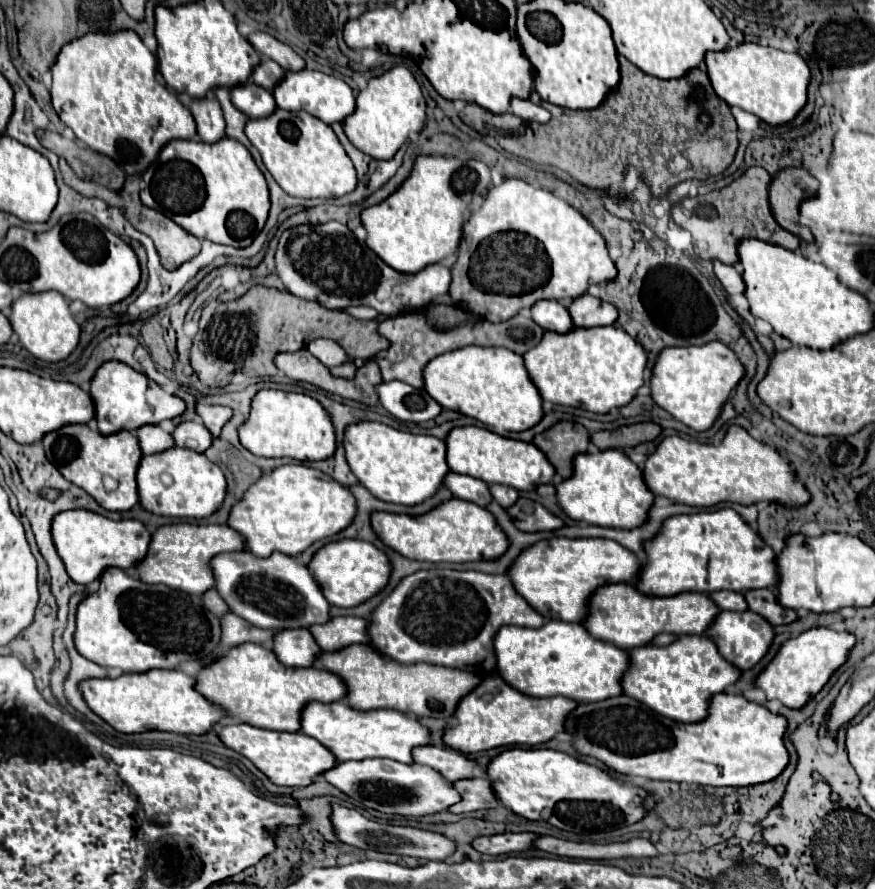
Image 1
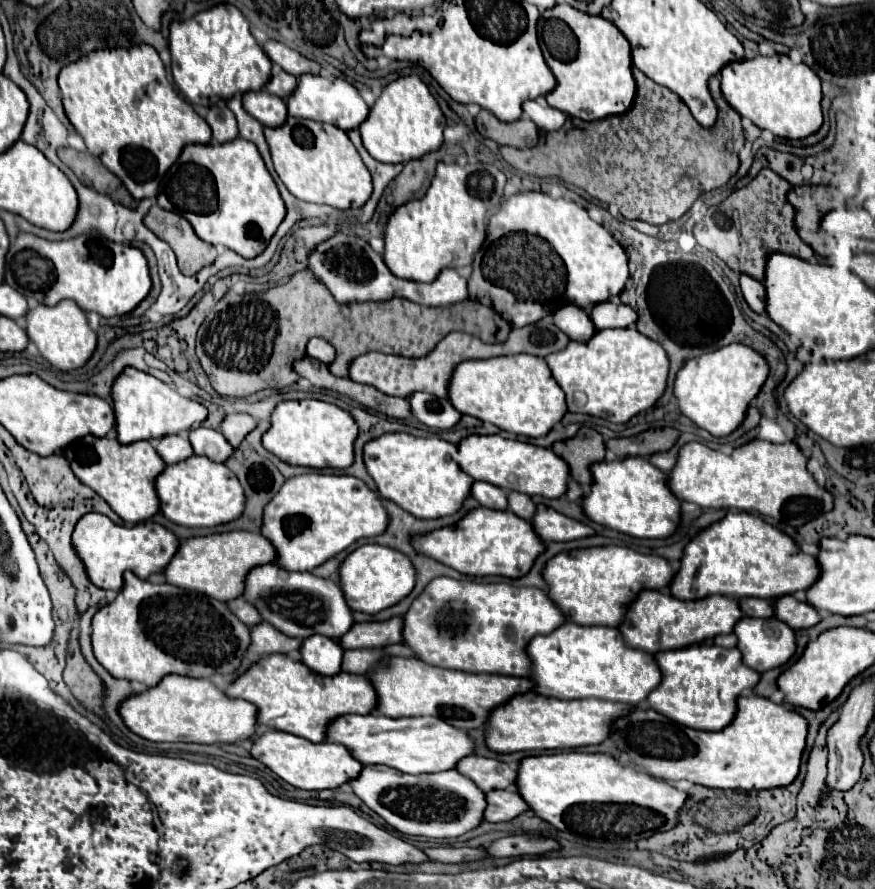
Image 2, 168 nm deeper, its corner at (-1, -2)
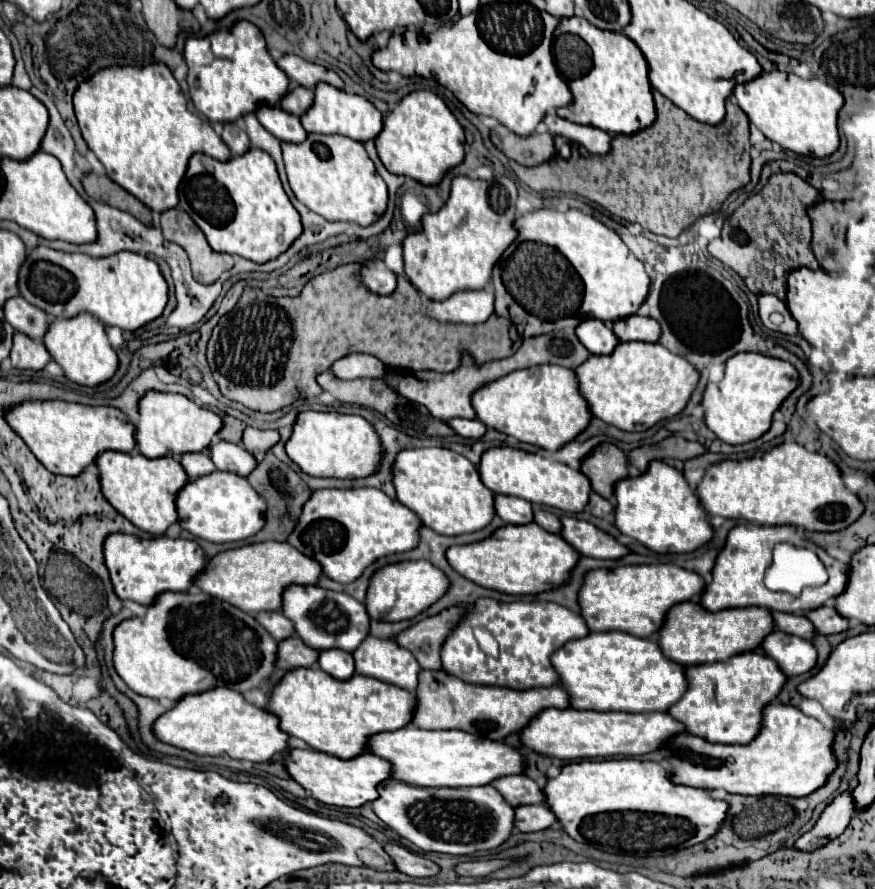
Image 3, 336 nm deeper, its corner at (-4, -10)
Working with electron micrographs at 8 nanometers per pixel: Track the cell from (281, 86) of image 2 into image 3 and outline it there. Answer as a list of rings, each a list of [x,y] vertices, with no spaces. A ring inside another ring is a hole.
[[[292,87],[288,95],[280,101],[280,107],[296,117],[304,115],[310,109],[310,103],[314,103],[314,91],[306,87]]]

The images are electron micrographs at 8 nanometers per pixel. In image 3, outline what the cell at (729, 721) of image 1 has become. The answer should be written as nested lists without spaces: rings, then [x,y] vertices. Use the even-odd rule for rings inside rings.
[[[780,701],[766,705],[764,725],[760,733],[762,735],[758,735],[758,739],[754,739],[748,745],[714,745],[694,735],[676,735],[666,747],[668,753],[672,753],[672,757],[668,759],[672,763],[672,781],[680,785],[690,785],[690,787],[702,787],[702,789],[726,789],[728,793],[738,793],[738,795],[806,797],[816,789],[824,787],[828,777],[838,765],[832,751],[836,731],[830,727],[824,727],[818,719],[804,715],[798,707],[784,705]]]

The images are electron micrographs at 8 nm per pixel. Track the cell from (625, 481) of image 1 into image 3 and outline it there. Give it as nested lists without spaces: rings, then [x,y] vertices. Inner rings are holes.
[[[652,461],[644,475],[616,483],[614,495],[618,501],[616,527],[656,553],[692,553],[714,537],[714,527],[694,487],[688,485],[682,471],[664,461]]]

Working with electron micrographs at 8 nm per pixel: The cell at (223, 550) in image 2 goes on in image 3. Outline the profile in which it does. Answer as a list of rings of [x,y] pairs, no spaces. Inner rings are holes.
[[[278,541],[244,545],[242,549],[232,549],[218,553],[208,561],[204,573],[196,579],[196,587],[208,595],[214,595],[230,605],[256,615],[260,611],[280,611],[284,589],[290,585],[316,585],[322,577],[322,567],[318,561],[302,555],[296,547]]]

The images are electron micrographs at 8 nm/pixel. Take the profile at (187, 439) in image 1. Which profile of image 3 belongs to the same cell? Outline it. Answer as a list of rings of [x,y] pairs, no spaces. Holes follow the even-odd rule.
[[[218,441],[210,445],[210,457],[218,471],[230,471],[242,477],[248,477],[254,471],[254,465],[258,465],[258,461],[242,445],[228,441]]]

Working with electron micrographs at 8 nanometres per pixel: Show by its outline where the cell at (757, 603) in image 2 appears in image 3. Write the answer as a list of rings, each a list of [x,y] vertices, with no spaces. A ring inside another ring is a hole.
[[[772,613],[776,629],[788,633],[788,635],[798,635],[804,639],[814,639],[818,635],[816,627],[810,623],[806,615],[794,615],[794,613]]]

